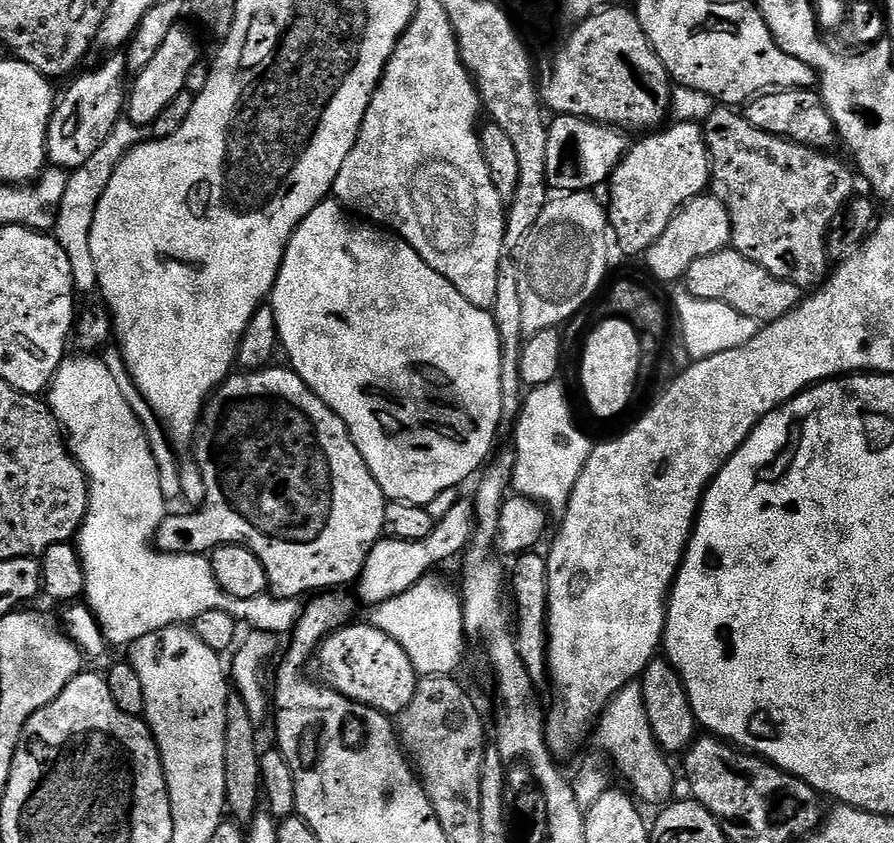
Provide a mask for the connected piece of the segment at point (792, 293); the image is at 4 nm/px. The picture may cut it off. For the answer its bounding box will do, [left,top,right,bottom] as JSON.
[686,246,802,325]

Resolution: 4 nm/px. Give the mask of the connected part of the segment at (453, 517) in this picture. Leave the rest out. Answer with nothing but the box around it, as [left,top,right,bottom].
[358,498,476,606]

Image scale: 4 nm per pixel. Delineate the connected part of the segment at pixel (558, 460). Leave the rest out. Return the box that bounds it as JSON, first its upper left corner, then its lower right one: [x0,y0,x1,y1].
[511,382,593,513]

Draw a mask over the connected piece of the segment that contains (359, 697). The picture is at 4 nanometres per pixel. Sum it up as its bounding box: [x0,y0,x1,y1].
[318,622,418,718]

